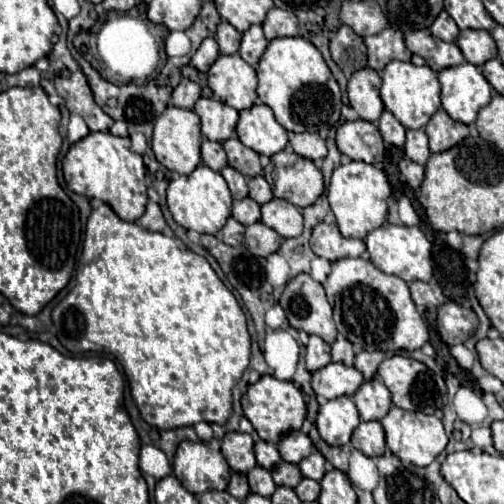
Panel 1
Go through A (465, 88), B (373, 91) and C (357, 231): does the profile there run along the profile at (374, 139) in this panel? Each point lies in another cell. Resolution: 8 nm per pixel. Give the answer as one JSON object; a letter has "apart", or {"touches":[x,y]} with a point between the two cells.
{"A":"apart","B":{"touches":[367,120]},"C":{"touches":[366,162]}}

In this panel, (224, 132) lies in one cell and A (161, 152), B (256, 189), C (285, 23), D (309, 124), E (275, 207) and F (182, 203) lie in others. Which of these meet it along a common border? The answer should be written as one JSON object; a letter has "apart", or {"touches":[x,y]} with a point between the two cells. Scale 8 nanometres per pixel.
{"A":{"touches":[200,122]},"B":"apart","C":"apart","D":"apart","E":"apart","F":"apart"}

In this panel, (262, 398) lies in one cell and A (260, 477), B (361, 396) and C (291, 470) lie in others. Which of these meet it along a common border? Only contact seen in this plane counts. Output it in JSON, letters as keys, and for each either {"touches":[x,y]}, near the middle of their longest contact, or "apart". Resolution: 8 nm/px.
{"A":"apart","B":"apart","C":"apart"}

